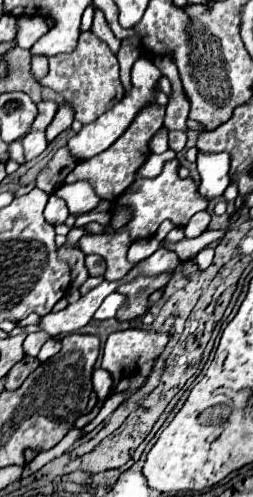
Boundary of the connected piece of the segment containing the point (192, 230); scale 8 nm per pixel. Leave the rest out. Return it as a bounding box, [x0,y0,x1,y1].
[184,211,211,238]

